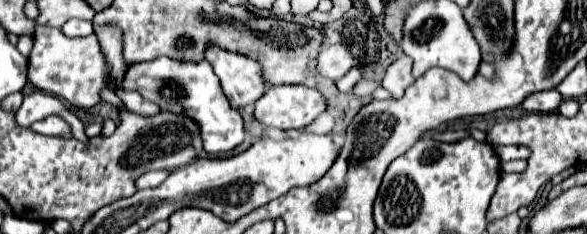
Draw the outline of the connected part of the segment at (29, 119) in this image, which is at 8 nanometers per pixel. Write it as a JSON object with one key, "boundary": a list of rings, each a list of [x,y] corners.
{"boundary":[[[34,91],[34,93],[26,95],[24,103],[20,105],[20,109],[16,113],[16,121],[18,121],[18,125],[28,127],[28,125],[32,125],[32,123],[36,123],[36,121],[40,121],[40,119],[44,119],[48,115],[58,115],[64,121],[68,121],[70,127],[72,127],[74,137],[78,141],[88,144],[89,139],[85,135],[82,123],[64,107],[64,103],[58,97],[50,97],[48,93],[44,95],[40,91]]]}

